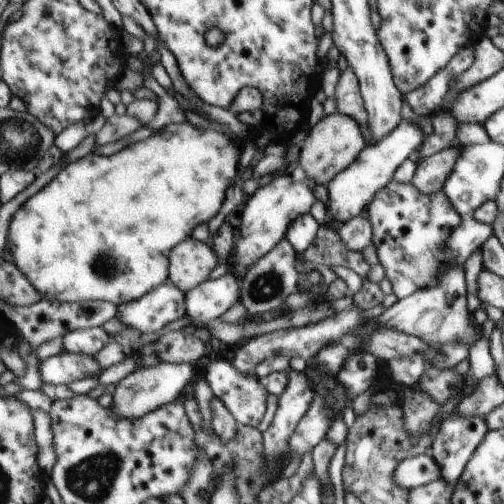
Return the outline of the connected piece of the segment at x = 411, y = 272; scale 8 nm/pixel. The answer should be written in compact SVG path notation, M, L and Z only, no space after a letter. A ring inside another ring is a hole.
M392 179L390 184L375 194L374 200L367 207L368 220L373 228L372 244L376 247L378 260L384 267L385 276L392 284L394 294L403 299L417 290L438 286L447 260L447 241L462 222L448 195L442 189L424 194L412 182L401 183Z

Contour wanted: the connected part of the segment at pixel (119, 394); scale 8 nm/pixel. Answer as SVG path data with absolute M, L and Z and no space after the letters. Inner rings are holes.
M162 362L155 367L140 368L130 373L120 384L114 395L112 407L116 414L125 419L141 419L163 406L183 399L186 386L198 378L198 371L193 364Z

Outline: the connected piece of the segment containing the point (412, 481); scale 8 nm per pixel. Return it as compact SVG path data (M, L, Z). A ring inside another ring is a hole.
M429 452L404 459L394 474L396 484L409 491L440 478L439 466Z

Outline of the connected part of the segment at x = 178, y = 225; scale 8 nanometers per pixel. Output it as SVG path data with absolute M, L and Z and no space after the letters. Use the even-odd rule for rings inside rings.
M186 119L179 123L159 130L155 135L137 143L128 145L115 155L105 157L100 154L91 153L83 159L71 162L70 166L56 177L56 180L44 188L40 194L33 196L16 214L11 224L10 240L12 244L14 263L16 263L24 274L40 289L44 299L62 301L63 303L105 300L120 305L128 305L139 301L141 298L152 293L171 278L171 256L174 250L188 237L192 237L200 225L207 224L216 218L226 202L230 186L235 184L234 178L242 172L240 166L240 148L236 146L233 135L218 127L200 128Z

